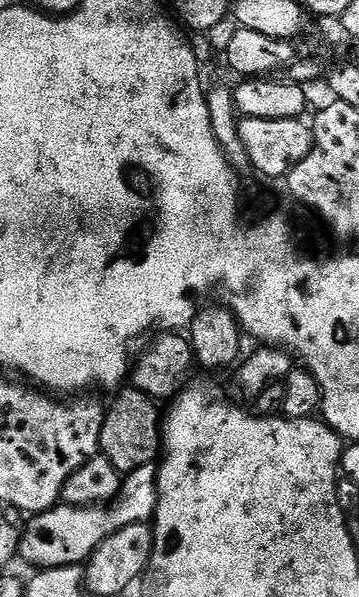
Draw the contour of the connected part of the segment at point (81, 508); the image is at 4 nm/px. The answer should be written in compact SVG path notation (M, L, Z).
M155 464L143 465L134 470L133 473L127 474L123 478L120 491L107 503L99 505L66 505L58 503L53 509L47 509L43 513L38 513L27 518L28 526L25 527L24 533L18 537L18 557L19 560L29 561L30 564L36 565L37 570L57 569L62 565L79 566L87 562L88 557L102 542L114 531L122 531L122 527L130 527L130 523L148 523L155 518L156 503L160 498L160 492L156 486L156 474L158 472Z

